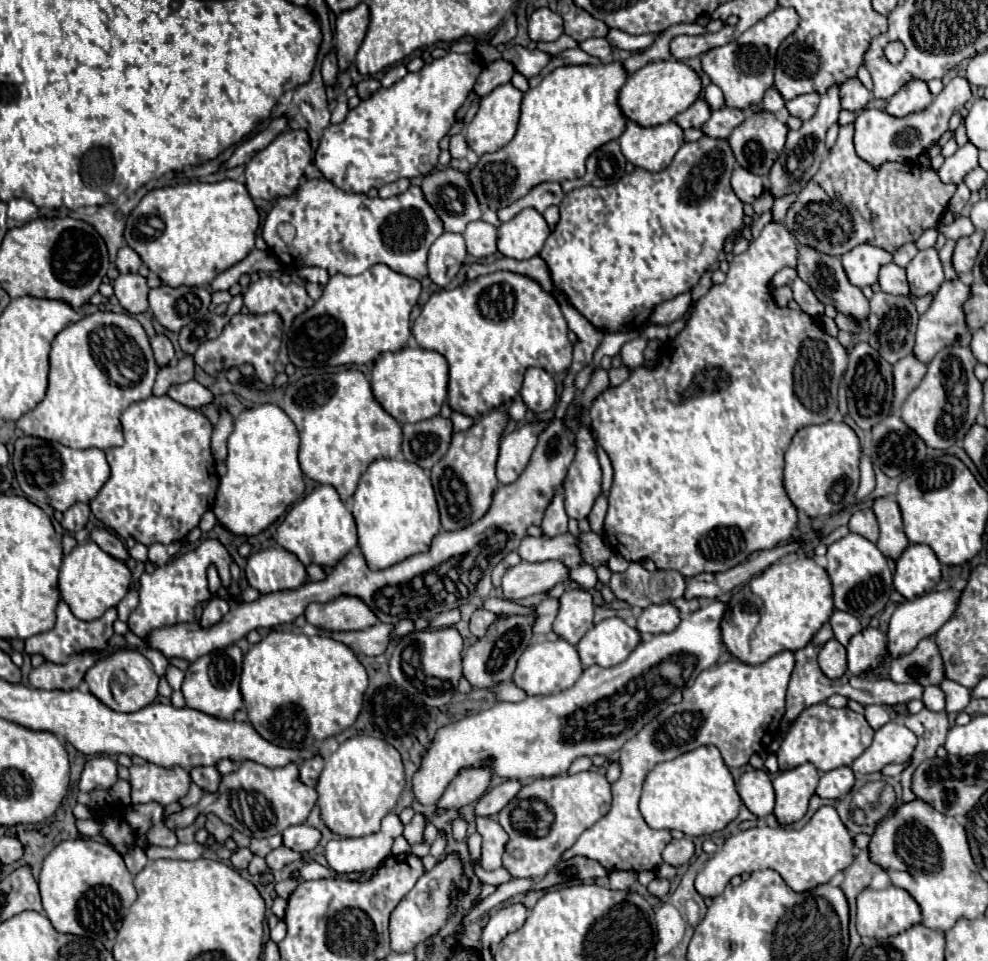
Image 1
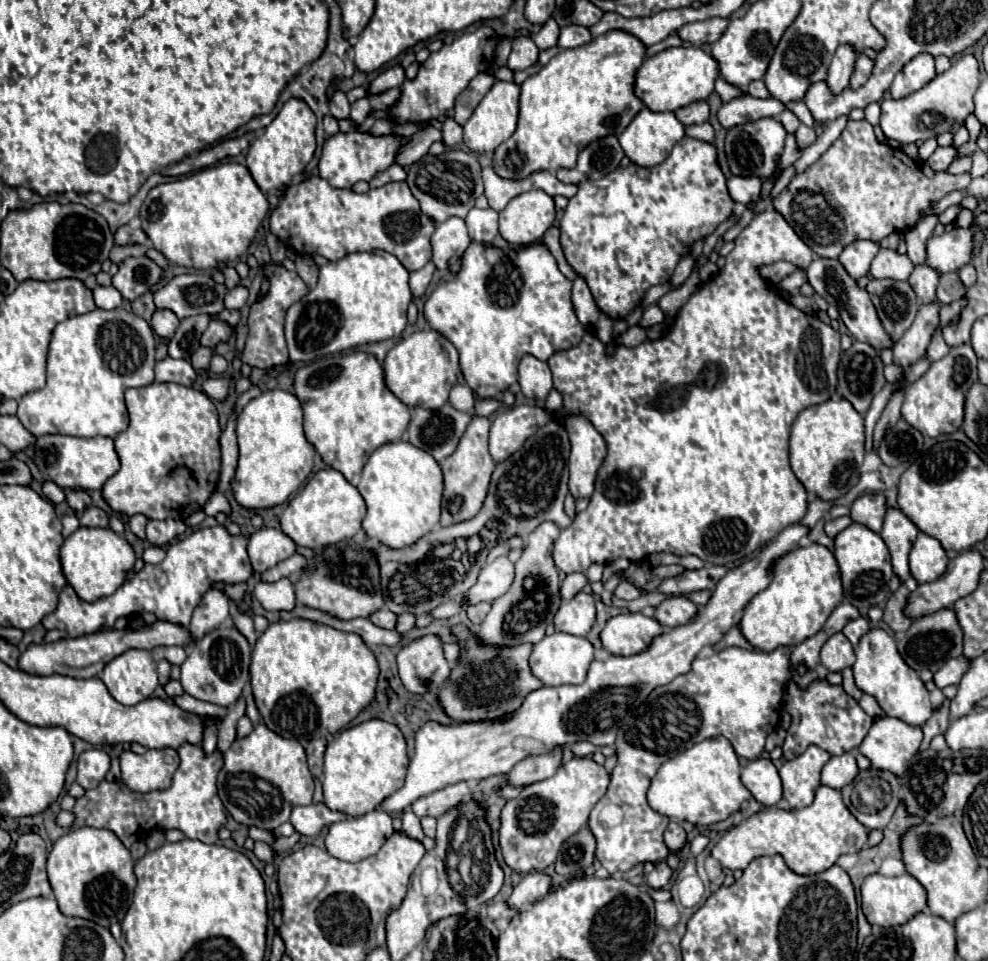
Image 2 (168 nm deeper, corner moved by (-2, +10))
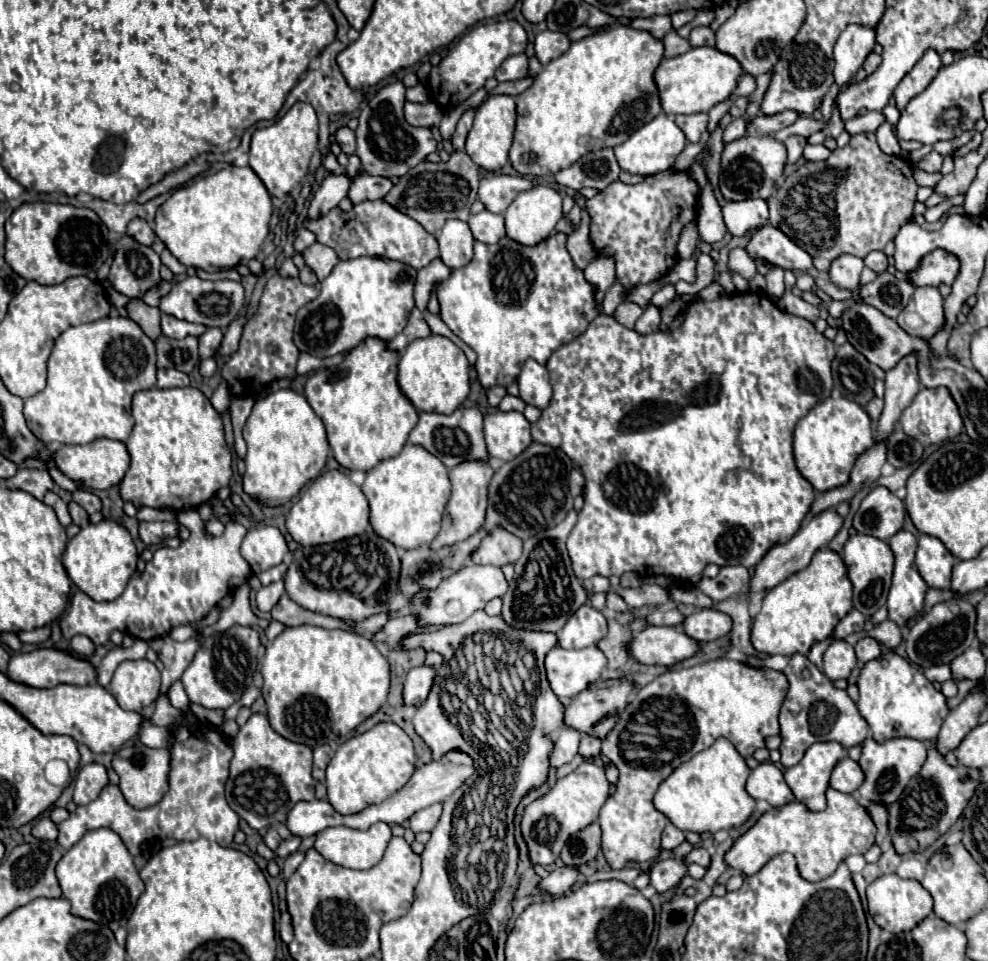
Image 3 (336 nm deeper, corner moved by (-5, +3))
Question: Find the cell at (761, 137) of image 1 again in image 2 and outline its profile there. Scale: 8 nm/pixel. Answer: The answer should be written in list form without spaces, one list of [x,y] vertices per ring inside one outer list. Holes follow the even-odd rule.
[[[761,118],[757,122],[741,124],[741,126],[735,126],[735,128],[727,130],[725,154],[727,154],[727,164],[729,164],[731,174],[733,176],[769,178],[775,172],[777,162],[783,154],[785,138],[787,138],[787,132],[783,128],[783,124],[775,118]]]

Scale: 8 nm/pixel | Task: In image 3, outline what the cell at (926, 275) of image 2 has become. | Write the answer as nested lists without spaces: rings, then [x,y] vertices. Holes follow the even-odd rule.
[[[916,287],[908,307],[898,317],[898,325],[912,337],[932,337],[944,323],[942,301],[936,287]]]

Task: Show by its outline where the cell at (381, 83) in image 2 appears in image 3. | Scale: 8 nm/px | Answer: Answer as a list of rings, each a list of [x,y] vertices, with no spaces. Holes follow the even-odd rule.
[[[396,81],[386,87],[382,87],[364,109],[366,117],[358,117],[358,129],[356,129],[356,143],[358,143],[358,157],[362,161],[362,167],[370,175],[382,175],[382,177],[402,177],[412,167],[422,163],[428,153],[436,151],[436,139],[432,137],[432,131],[426,127],[412,127],[404,119],[402,103],[404,103],[404,91],[406,87]]]

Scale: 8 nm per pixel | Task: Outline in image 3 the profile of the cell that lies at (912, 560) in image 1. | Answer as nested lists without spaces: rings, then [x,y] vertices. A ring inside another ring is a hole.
[[[922,535],[918,539],[916,551],[916,567],[922,579],[932,589],[948,589],[952,579],[952,565],[956,557],[944,547],[944,543],[936,537]]]

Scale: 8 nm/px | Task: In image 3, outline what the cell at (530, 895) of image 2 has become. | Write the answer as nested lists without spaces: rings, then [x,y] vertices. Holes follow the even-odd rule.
[[[560,867],[560,869],[554,869],[548,877],[540,879],[538,891],[544,895],[560,897],[570,891],[570,887],[576,883],[576,879],[578,879],[578,871],[574,867]]]

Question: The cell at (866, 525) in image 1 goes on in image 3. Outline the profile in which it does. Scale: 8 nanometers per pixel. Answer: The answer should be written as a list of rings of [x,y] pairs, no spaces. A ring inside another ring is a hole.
[[[874,487],[862,499],[852,519],[852,527],[858,533],[866,533],[886,541],[902,529],[904,515],[904,503],[896,495],[892,495],[886,487]]]

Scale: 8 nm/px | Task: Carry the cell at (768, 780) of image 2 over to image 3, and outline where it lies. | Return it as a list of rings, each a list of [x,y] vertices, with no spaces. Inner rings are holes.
[[[770,761],[760,763],[750,773],[748,783],[746,783],[746,791],[756,801],[758,799],[764,799],[772,807],[782,807],[782,805],[794,801],[794,795],[792,795],[790,787],[786,785],[784,777],[782,777],[782,771],[774,763],[770,763]]]

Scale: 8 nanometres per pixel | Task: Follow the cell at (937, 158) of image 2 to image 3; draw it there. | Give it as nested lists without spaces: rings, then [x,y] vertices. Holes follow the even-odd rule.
[[[932,151],[932,153],[928,153],[920,163],[916,163],[914,167],[920,167],[920,169],[924,169],[924,171],[928,171],[928,173],[936,173],[936,171],[940,171],[942,169],[942,155],[940,153],[936,153],[936,151]]]

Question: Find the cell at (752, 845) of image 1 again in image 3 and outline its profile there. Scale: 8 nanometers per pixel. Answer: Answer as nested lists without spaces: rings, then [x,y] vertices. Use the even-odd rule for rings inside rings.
[[[836,789],[826,791],[828,807],[820,813],[808,811],[802,803],[792,801],[784,807],[766,811],[744,835],[740,835],[730,851],[724,855],[726,865],[732,869],[754,875],[760,871],[774,855],[792,853],[798,863],[798,871],[806,881],[826,879],[836,871],[836,867],[854,853],[866,853],[874,845],[876,827],[868,817],[866,809],[856,803],[850,795]]]

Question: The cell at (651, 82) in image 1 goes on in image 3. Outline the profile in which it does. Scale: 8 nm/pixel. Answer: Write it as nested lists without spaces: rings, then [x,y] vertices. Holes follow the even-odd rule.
[[[698,47],[690,49],[684,55],[662,59],[654,73],[654,83],[658,87],[660,103],[666,115],[680,115],[680,113],[700,113],[710,111],[716,103],[724,101],[736,87],[738,77],[742,75],[742,67],[730,55],[720,53],[714,47]]]

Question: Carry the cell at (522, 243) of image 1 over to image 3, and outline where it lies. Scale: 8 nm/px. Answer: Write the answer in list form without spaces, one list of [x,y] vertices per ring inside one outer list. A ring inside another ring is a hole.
[[[536,185],[520,193],[504,211],[506,237],[522,245],[538,245],[548,239],[562,219],[562,197],[550,187]]]

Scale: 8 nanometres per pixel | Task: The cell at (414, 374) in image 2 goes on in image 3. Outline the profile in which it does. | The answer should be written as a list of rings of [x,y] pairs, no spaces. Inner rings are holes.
[[[430,335],[412,341],[398,361],[398,385],[418,411],[452,413],[470,393],[468,385],[468,359],[464,351],[442,335]]]

